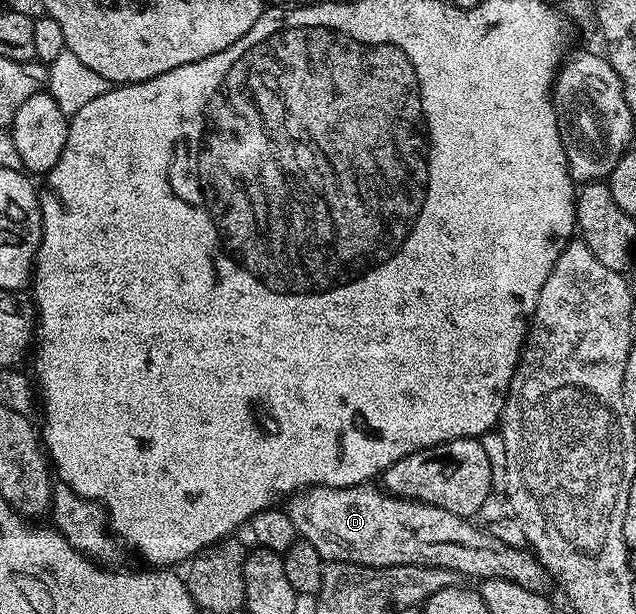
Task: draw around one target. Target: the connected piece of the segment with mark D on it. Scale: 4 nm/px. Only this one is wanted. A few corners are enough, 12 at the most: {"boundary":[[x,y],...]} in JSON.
{"boundary":[[376,484],[287,499],[325,563],[433,566],[543,591],[544,563]]}

